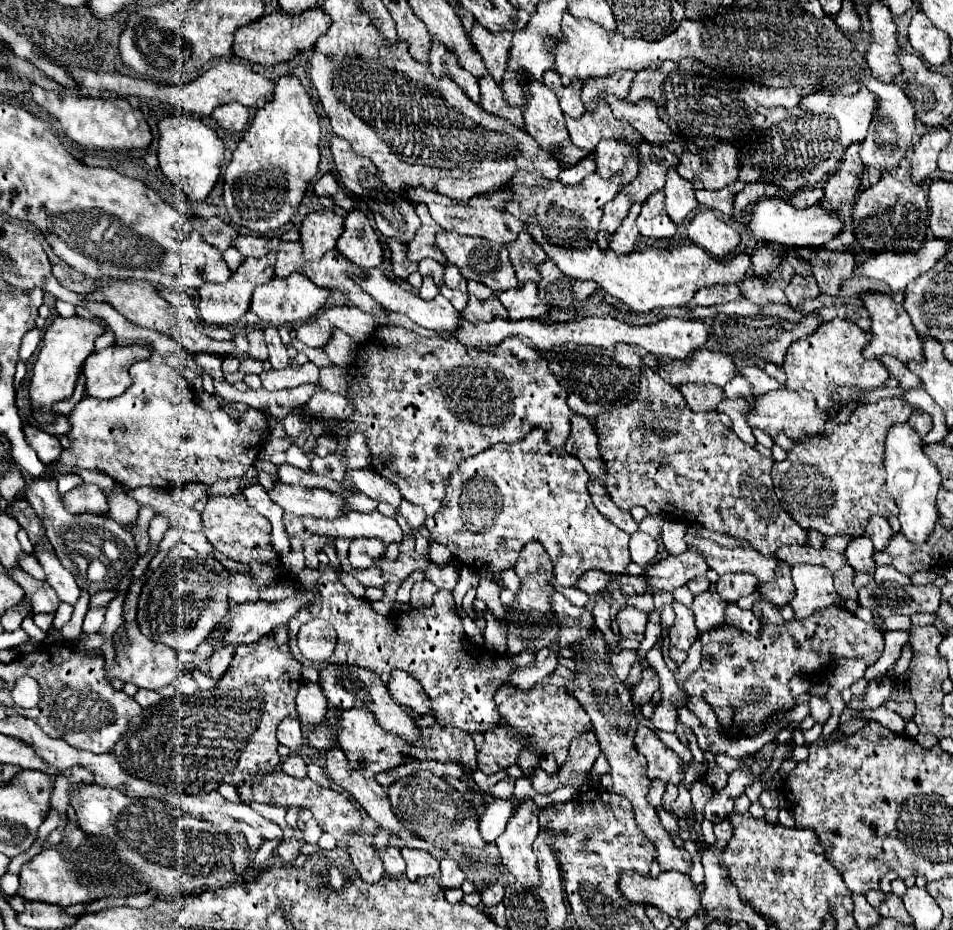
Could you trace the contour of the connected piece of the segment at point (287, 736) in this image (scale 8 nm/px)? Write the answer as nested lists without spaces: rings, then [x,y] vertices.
[[[283,718],[281,724],[279,724],[279,730],[277,730],[277,740],[283,746],[291,748],[291,750],[299,748],[301,740],[303,740],[303,736],[301,736],[301,724],[297,720],[293,720],[293,718]]]

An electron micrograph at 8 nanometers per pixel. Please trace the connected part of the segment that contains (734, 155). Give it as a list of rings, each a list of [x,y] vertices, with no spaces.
[[[717,144],[703,154],[683,152],[675,170],[685,180],[699,178],[707,190],[721,190],[737,180],[739,150],[731,144]]]

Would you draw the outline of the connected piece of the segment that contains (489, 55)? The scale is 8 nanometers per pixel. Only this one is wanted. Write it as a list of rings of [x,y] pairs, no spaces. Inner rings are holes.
[[[473,26],[473,44],[477,52],[481,54],[491,78],[495,82],[501,82],[505,66],[509,62],[509,50],[511,50],[511,34],[489,34],[483,26]]]

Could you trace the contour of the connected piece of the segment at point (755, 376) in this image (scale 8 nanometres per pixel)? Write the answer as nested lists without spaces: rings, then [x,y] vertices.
[[[747,368],[747,380],[751,382],[755,396],[763,396],[763,394],[769,394],[769,392],[781,388],[781,384],[775,378],[767,376],[765,370],[761,370],[761,368]]]

